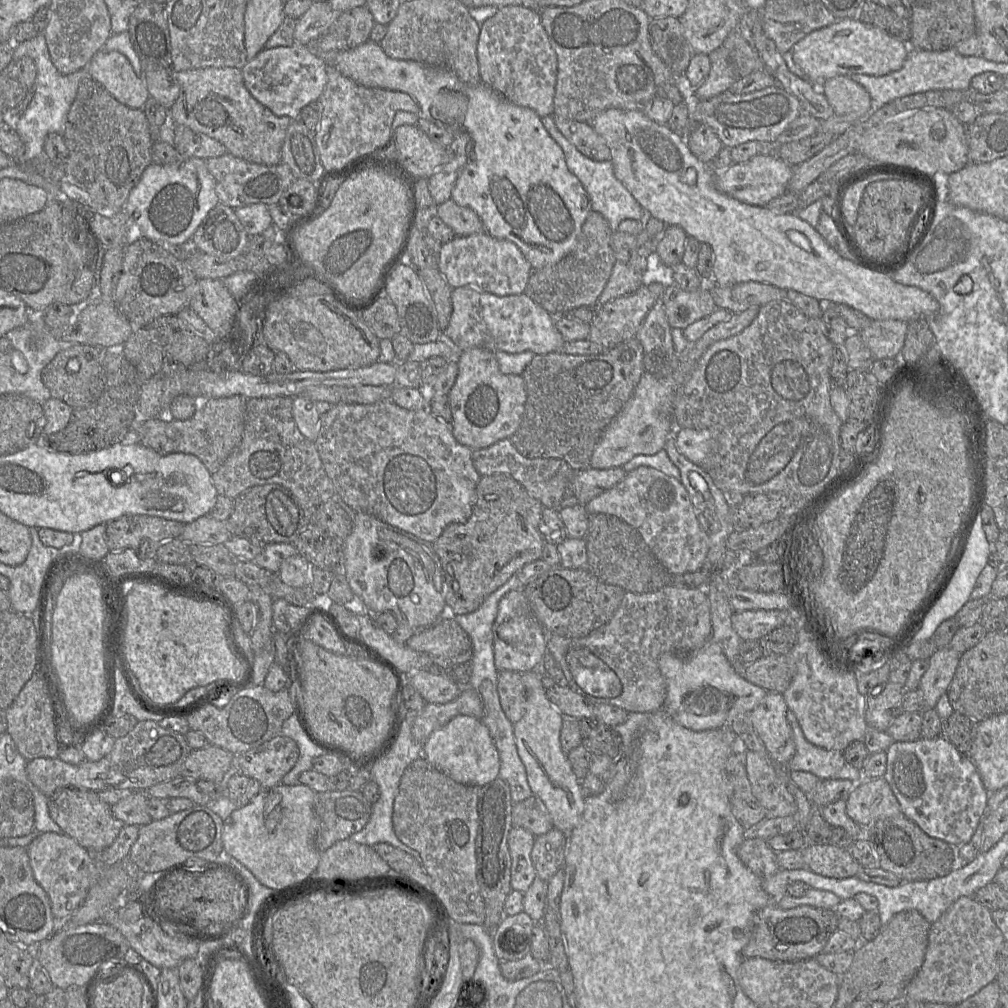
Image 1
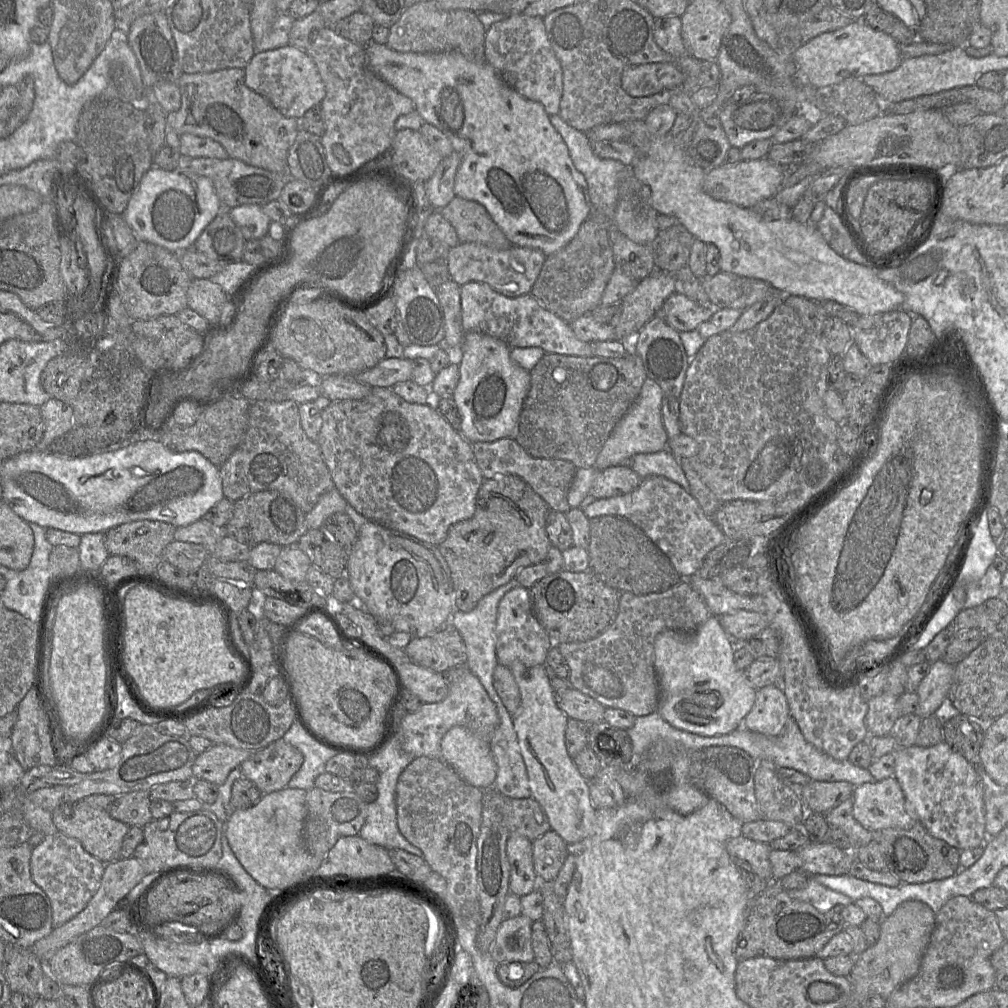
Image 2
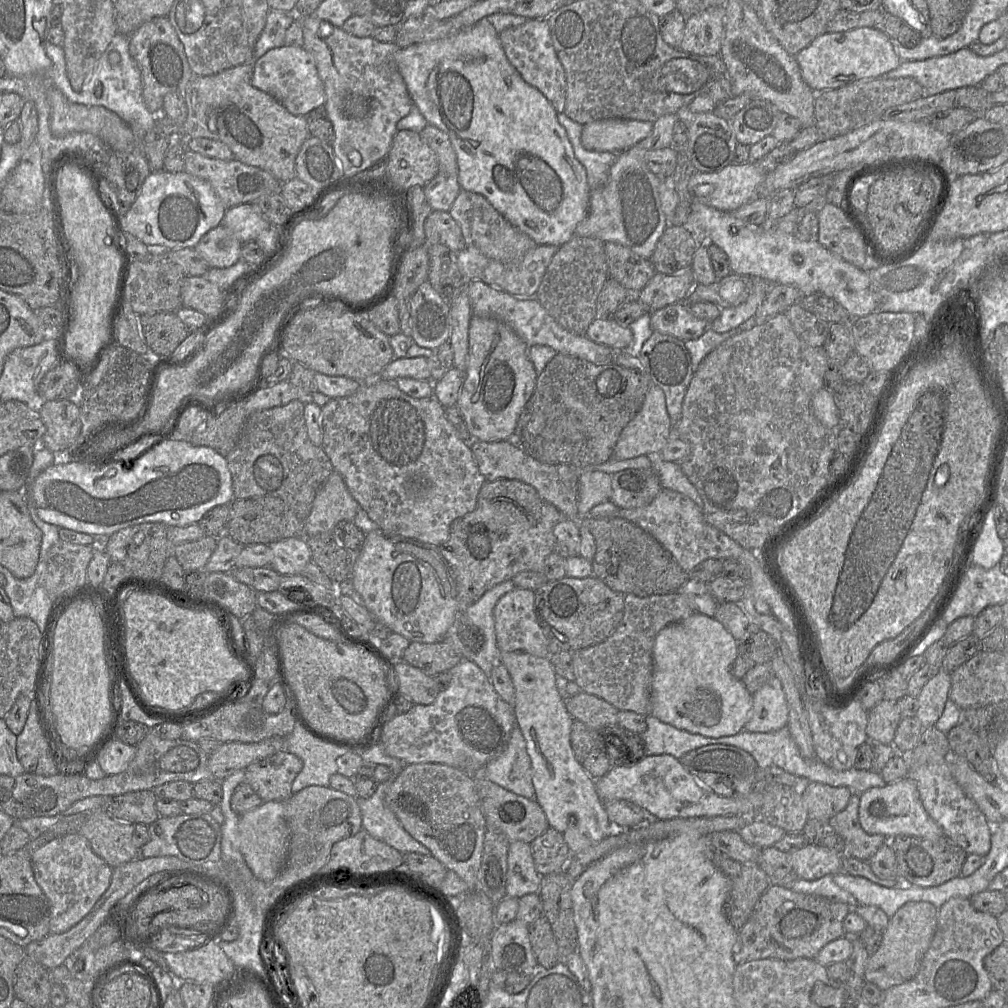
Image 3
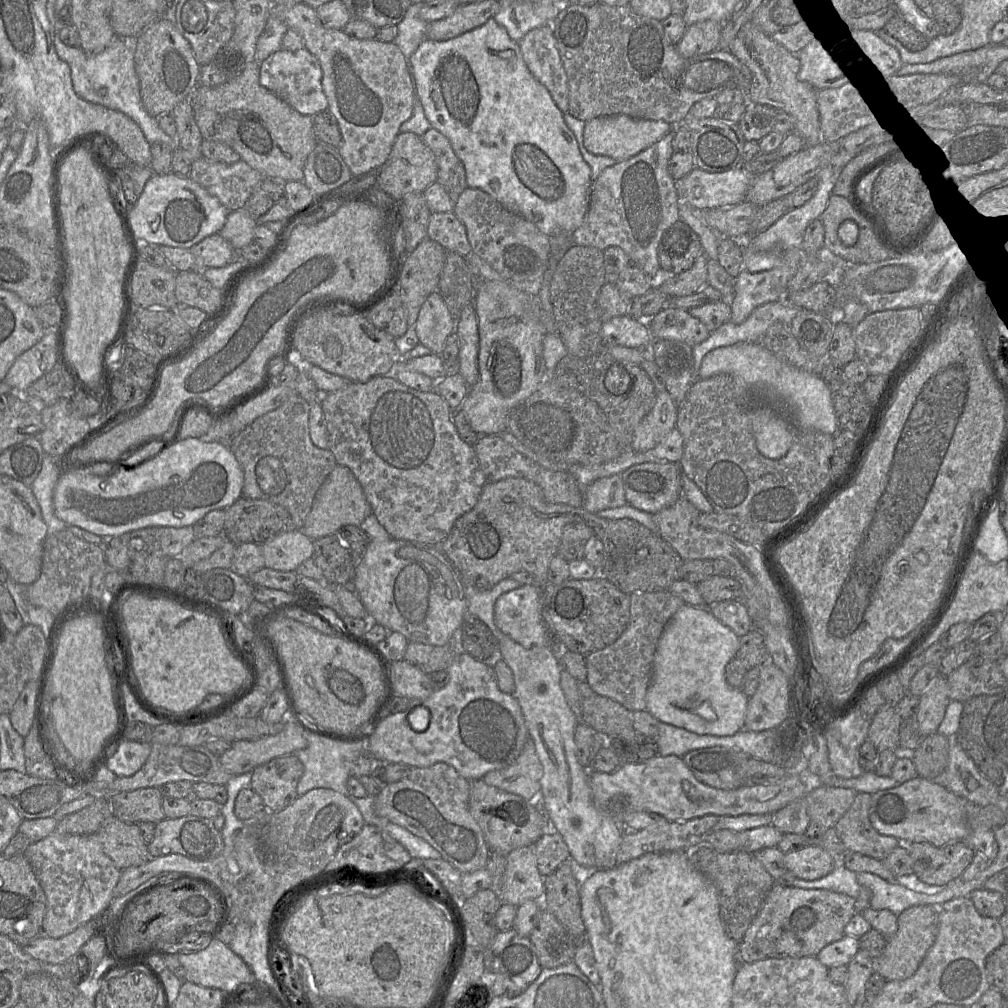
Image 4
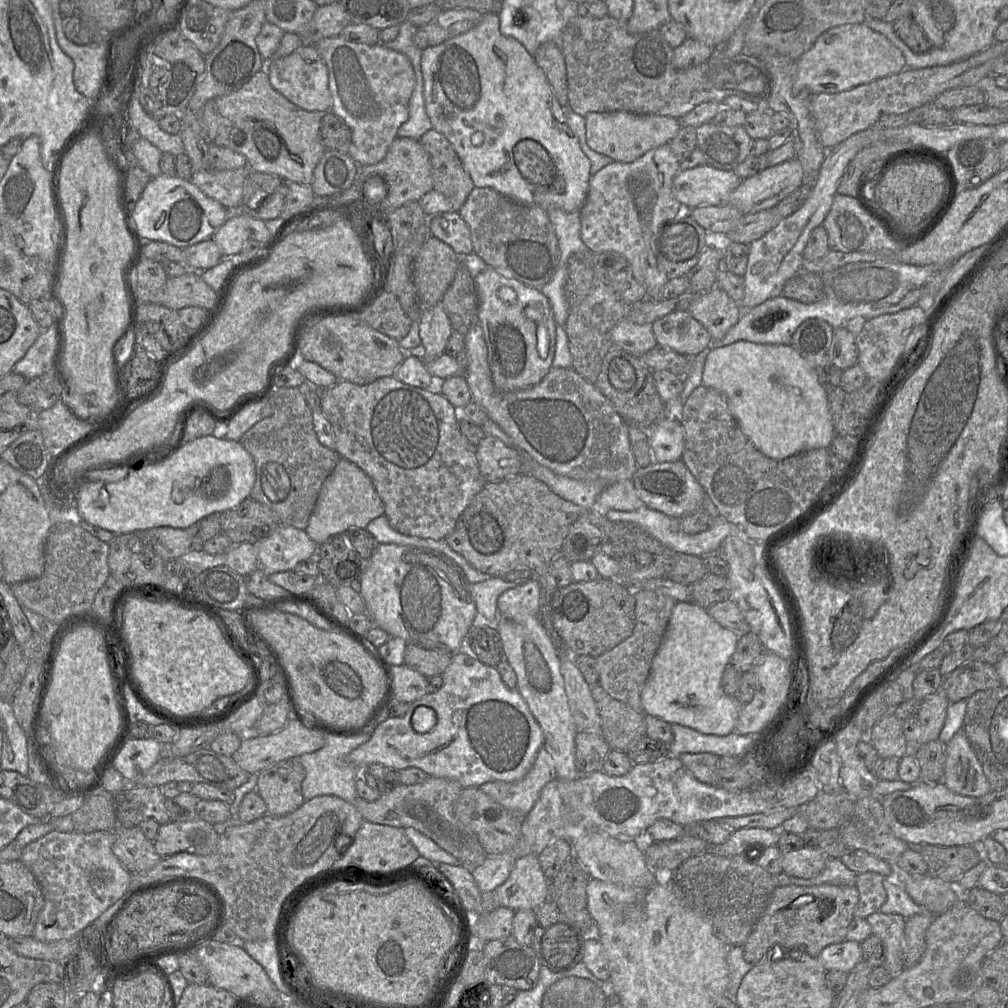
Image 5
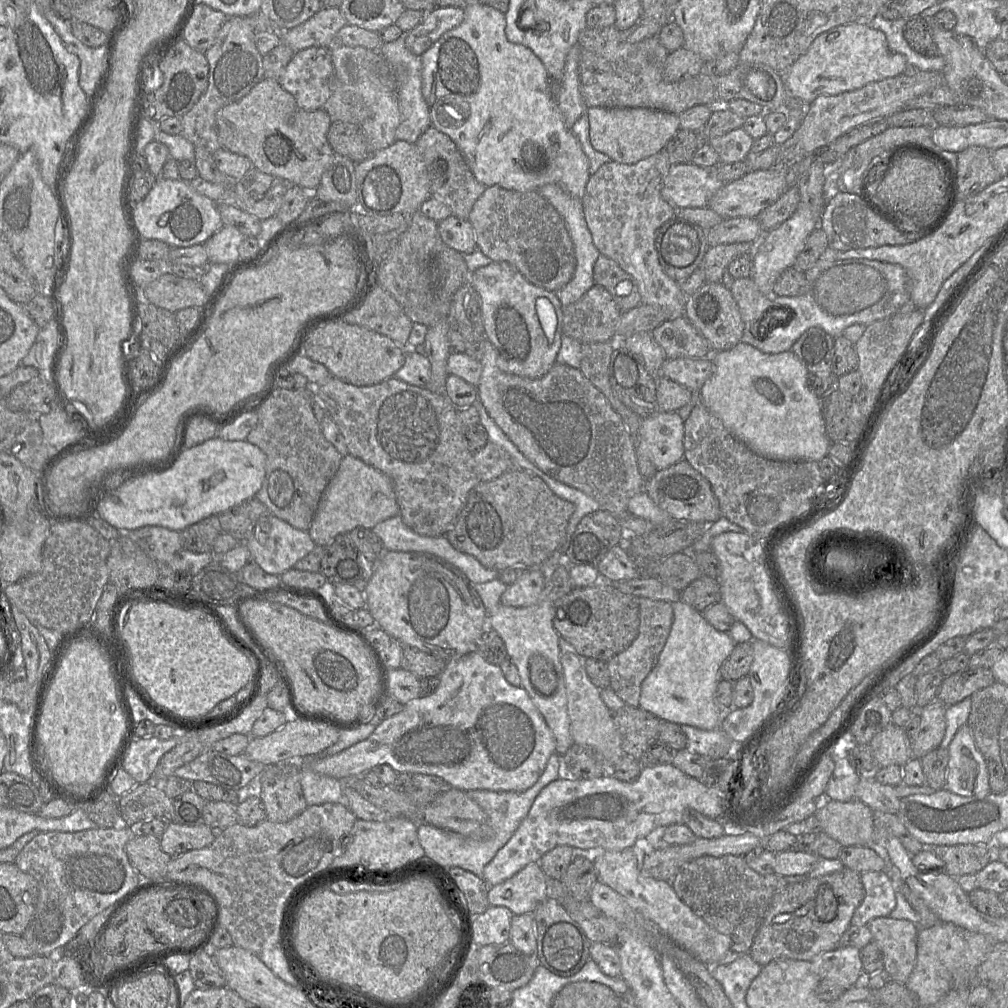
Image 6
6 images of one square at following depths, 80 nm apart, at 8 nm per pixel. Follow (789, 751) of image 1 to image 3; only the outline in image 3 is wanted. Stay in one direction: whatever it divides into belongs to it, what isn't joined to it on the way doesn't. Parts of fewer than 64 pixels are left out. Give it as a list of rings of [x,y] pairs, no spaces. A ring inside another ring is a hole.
[[[771,675],[752,696],[753,706],[744,730],[765,733],[787,726],[787,701],[781,682],[776,676]]]

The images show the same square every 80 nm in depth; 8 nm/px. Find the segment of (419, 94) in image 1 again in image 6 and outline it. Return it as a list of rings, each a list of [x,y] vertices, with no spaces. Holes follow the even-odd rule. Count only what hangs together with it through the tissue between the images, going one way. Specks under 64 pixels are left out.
[[[481,4],[468,5],[462,23],[444,33],[421,55],[422,94],[431,124],[451,138],[476,180],[486,187],[497,185],[527,192],[556,184],[582,199],[590,178],[589,159],[564,123],[545,66],[528,47],[510,42],[505,27],[501,11]]]

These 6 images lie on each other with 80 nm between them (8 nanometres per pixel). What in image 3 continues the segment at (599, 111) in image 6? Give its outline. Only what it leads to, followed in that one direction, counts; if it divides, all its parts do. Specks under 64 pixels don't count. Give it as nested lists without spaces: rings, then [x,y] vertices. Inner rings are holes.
[[[602,119],[584,125],[581,141],[587,150],[619,154],[649,136],[652,129],[650,121]]]

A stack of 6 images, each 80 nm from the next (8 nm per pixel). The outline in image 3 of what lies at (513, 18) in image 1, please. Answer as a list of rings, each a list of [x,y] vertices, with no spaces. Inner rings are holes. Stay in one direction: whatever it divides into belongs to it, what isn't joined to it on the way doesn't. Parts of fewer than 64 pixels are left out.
[[[529,19],[522,25],[503,30],[499,38],[509,62],[525,82],[537,88],[557,113],[562,113],[567,97],[566,74],[555,51],[547,19]]]

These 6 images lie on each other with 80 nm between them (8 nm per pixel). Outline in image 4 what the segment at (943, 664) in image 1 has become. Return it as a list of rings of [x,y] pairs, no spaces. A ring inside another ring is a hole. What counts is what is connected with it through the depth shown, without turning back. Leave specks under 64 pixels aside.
[[[939,674],[929,682],[924,692],[919,696],[916,719],[922,737],[937,732],[950,701],[947,677]]]

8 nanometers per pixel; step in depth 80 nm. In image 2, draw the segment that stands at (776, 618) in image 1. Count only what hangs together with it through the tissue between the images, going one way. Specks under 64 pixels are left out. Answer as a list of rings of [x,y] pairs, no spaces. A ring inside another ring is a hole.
[[[741,610],[718,617],[726,633],[734,642],[746,642],[768,627],[768,619],[762,613]]]

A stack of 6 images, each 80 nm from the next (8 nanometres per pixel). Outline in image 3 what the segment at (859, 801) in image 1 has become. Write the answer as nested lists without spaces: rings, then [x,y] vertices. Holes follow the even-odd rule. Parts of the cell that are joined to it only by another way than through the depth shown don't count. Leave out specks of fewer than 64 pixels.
[[[908,777],[861,793],[858,818],[865,832],[886,838],[908,835],[936,840],[945,837],[942,828],[926,812],[916,782]]]

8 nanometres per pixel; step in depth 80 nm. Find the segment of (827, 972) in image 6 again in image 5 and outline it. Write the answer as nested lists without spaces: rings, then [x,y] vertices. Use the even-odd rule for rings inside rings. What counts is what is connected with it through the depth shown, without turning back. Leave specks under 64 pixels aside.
[[[845,940],[825,947],[818,956],[826,969],[849,973],[861,960],[861,943]]]

